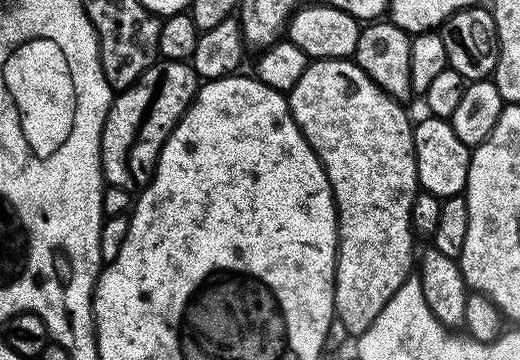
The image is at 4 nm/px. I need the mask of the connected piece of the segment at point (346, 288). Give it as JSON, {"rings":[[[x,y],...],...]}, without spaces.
{"rings":[[[353,59],[307,63],[300,82],[288,94],[290,113],[312,150],[320,158],[338,208],[338,261],[334,271],[334,315],[351,337],[362,335],[392,294],[411,279],[416,268],[416,237],[410,229],[412,198],[420,190],[414,157],[414,124],[403,105],[360,70]]]}

